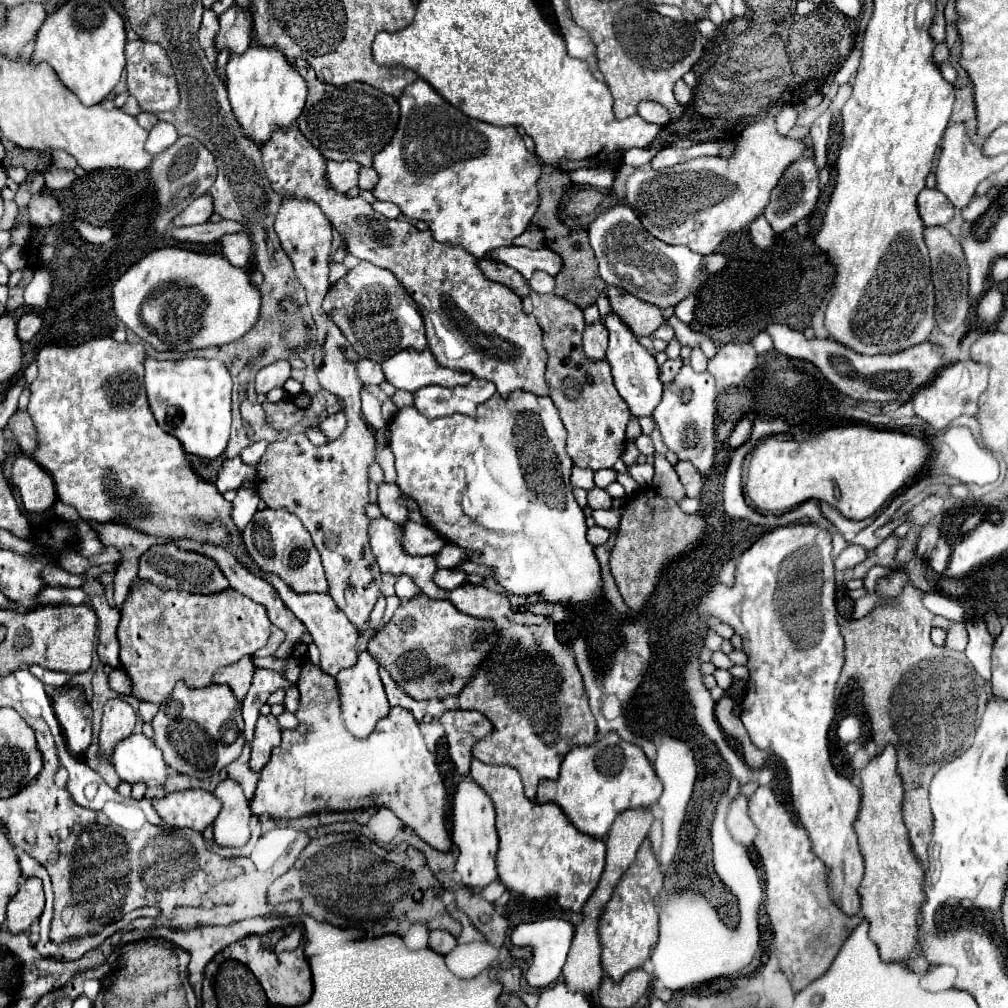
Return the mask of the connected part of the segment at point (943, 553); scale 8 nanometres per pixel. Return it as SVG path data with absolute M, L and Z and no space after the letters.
M940 539L940 541L936 543L936 547L932 549L932 553L928 555L928 565L930 565L936 573L944 573L946 567L948 567L950 553L952 553L950 545L948 545L944 539Z

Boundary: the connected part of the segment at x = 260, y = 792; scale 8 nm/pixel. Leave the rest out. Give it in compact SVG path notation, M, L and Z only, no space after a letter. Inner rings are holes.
M306 661L302 665L298 689L300 689L300 709L296 717L300 719L300 725L294 731L282 731L280 747L272 751L272 759L260 771L260 781L250 803L252 817L260 819L268 815L272 819L294 819L322 811L356 811L356 809L384 805L396 813L396 817L404 823L404 827L412 829L418 837L422 837L424 843L428 843L438 851L450 851L452 839L444 825L448 793L434 763L434 755L428 751L414 715L402 707L392 707L390 715L376 723L370 737L358 739L346 727L342 727L340 699L334 677L324 675L322 669L312 669L312 665L308 665Z

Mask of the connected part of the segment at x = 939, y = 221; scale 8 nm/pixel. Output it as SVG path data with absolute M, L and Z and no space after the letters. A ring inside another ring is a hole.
M922 189L916 205L926 227L946 225L954 217L954 207L950 205L948 197L944 197L944 193L940 193L938 189Z

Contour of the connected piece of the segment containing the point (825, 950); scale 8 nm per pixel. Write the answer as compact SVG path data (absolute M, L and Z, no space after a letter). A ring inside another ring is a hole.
M758 783L756 793L748 799L748 813L758 827L754 847L766 875L762 911L768 915L774 931L778 967L788 977L794 993L798 993L828 971L840 947L864 917L848 917L834 905L828 893L826 865L812 853L806 829L792 819L770 787L761 786L764 783Z

